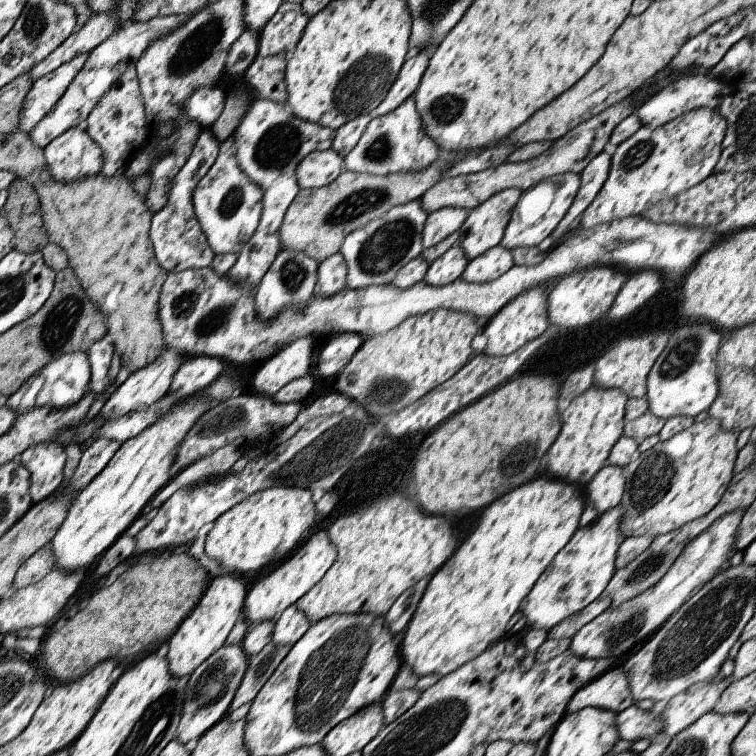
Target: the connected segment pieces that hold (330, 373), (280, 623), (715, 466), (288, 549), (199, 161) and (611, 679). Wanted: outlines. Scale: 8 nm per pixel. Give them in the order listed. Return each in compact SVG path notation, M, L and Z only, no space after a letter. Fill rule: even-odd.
M338 333L327 338L317 363L323 379L336 377L358 352L364 340L364 336L358 333Z
M291 604L276 619L272 641L278 646L293 645L304 636L310 625L308 617L297 607L297 604Z
M709 416L664 442L658 441L652 448L635 456L623 468L626 481L626 490L620 504L623 508L620 525L623 535L629 537L647 534L657 537L678 530L686 523L707 515L720 502L732 480L734 462L739 451L738 437L736 431L723 429L718 419Z
M270 487L251 494L214 521L205 540L205 552L232 573L256 572L274 562L282 562L302 544L304 534L314 524L316 507L312 491L302 487Z
M202 129L199 132L191 155L172 181L166 206L159 213L153 214L149 230L150 240L154 247L157 262L168 274L189 268L198 270L205 266L211 266L213 263L215 254L196 218L192 204L192 193L198 181L216 162L219 144L219 140L212 134L211 130Z
M614 664L598 678L574 693L567 704L567 714L578 712L586 707L613 710L615 713L636 704L629 685L627 674Z

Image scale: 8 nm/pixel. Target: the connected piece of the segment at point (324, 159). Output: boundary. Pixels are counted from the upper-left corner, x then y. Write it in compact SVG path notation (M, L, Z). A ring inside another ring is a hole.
M334 149L307 154L297 166L296 178L301 189L328 186L343 171L344 157Z

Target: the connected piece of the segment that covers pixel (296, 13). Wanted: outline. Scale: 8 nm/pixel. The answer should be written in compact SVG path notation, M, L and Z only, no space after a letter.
M284 1L259 33L258 56L290 55L309 21L301 4Z

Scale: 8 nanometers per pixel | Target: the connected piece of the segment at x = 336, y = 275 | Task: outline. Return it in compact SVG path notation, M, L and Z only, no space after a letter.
M338 252L319 263L317 268L317 285L315 292L324 297L332 296L346 288L347 264Z

